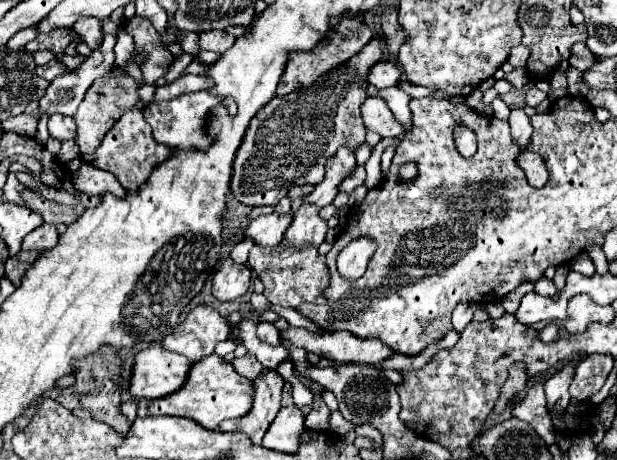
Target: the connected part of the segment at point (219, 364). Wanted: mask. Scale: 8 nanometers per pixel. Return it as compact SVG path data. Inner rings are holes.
M211 354L193 364L185 386L165 400L139 400L139 416L181 416L201 424L207 430L217 430L225 418L241 418L253 406L253 382L239 376L221 356Z

